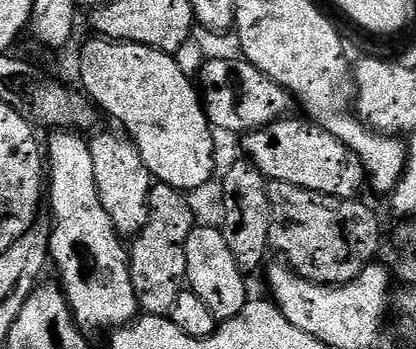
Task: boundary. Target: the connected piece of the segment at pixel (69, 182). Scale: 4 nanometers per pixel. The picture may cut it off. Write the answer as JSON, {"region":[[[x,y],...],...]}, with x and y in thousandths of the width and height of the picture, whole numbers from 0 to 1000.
{"region":[[[137,372],[113,418],[113,590],[127,599],[118,662],[118,736],[137,759],[151,834],[175,914],[197,948],[255,946],[308,934],[332,908],[334,880],[315,814],[305,705],[281,668],[267,619],[238,585],[228,539],[228,481],[212,404],[192,381]]]}

